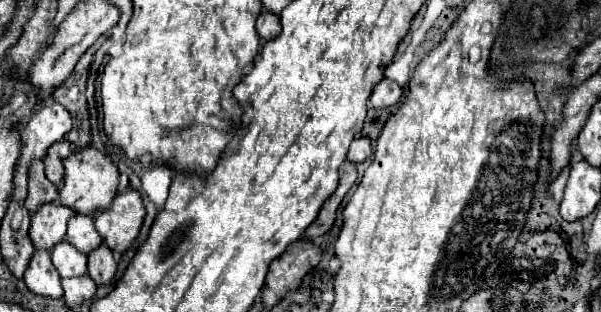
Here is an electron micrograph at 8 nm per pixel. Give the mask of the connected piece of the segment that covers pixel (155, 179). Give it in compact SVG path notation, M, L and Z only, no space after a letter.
M151 168L141 174L143 190L149 196L149 200L157 206L157 210L163 210L163 204L169 196L171 180L173 180L173 174L169 168Z

